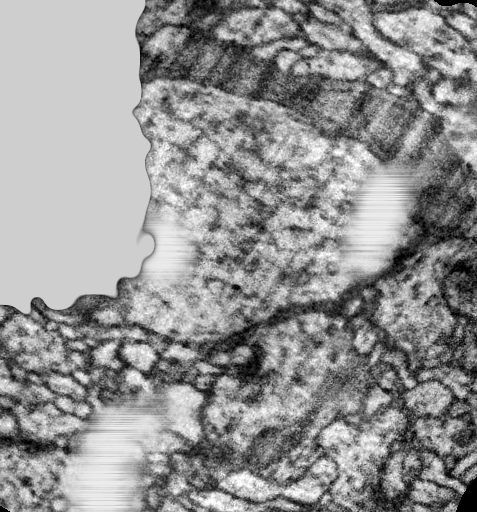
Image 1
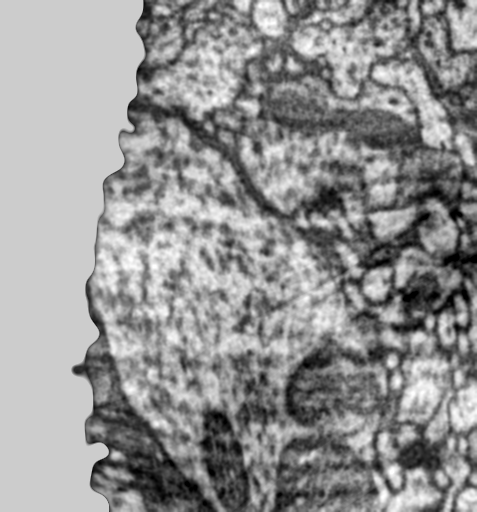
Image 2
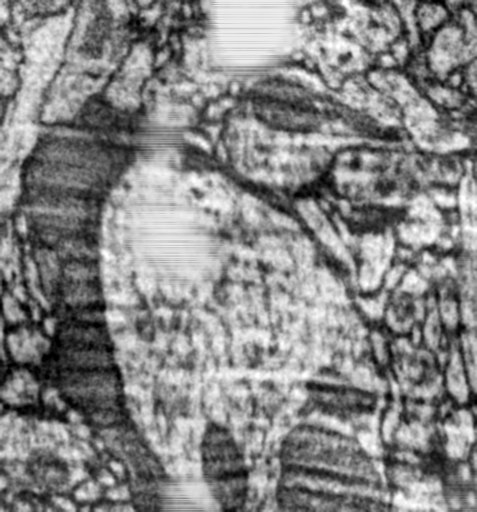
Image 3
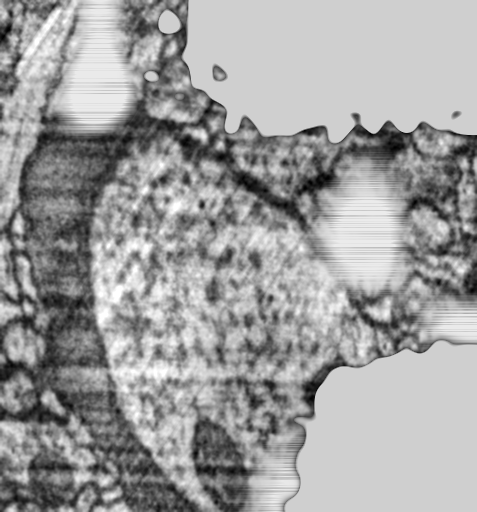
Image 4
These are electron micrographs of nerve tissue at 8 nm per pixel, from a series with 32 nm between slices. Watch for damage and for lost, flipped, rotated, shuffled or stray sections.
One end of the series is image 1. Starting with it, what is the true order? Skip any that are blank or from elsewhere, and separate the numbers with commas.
1, 2, 4, 3

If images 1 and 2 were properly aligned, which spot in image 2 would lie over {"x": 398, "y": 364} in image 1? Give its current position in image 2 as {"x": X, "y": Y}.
{"x": 257, "y": 62}

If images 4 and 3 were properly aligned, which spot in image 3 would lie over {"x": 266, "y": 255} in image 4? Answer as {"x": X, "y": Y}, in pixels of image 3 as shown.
{"x": 271, "y": 255}

